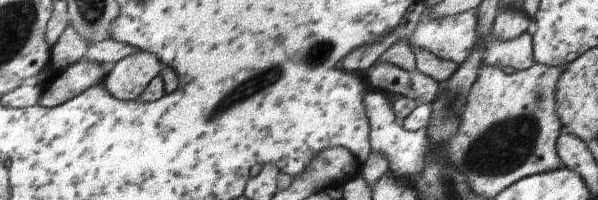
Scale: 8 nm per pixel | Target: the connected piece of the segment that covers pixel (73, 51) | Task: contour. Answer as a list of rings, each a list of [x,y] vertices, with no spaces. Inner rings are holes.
[[[67,26],[55,45],[50,48],[50,64],[62,72],[84,58],[87,46],[88,41],[81,39],[73,27]]]

